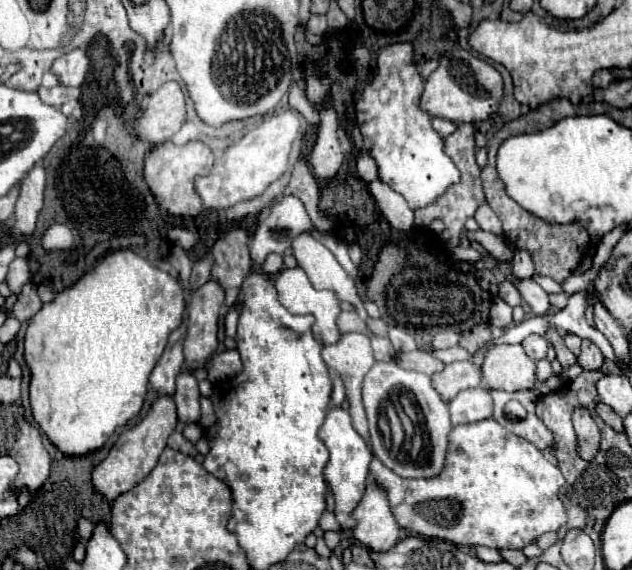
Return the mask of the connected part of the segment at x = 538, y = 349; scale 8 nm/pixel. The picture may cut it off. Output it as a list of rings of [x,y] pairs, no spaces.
[[[530,334],[524,342],[522,342],[522,348],[526,350],[526,354],[538,362],[542,358],[546,358],[546,352],[548,352],[548,340],[540,334]]]

